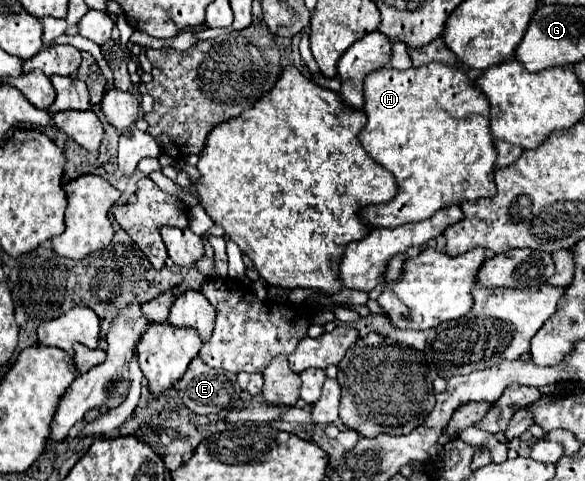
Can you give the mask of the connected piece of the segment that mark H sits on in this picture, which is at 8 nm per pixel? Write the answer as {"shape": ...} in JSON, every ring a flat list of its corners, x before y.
{"shape":[[430,63,426,69,380,69,370,73,364,81,364,113,368,123,358,133,358,141,366,153,386,167,398,185,398,193,392,201,382,205,366,205,358,211,362,221,376,227,398,227,432,217,436,211,448,205,460,205,470,199,494,197,494,137,490,133,490,109,484,95,474,89,472,81,462,69,446,67,442,63]]}

